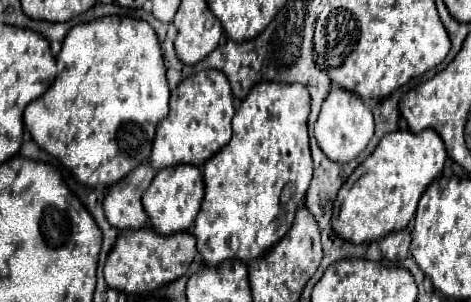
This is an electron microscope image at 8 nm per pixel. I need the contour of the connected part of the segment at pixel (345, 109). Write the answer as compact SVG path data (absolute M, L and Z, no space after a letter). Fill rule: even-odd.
M333 87L321 107L319 119L315 123L315 139L321 151L337 163L349 163L355 159L373 137L373 113L363 105L363 101L341 87Z

